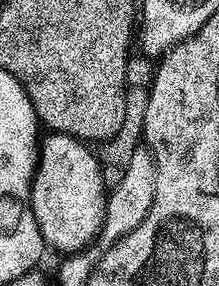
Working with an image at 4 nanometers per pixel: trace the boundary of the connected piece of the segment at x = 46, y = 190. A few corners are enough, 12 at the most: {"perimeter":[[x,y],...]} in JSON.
{"perimeter":[[44,135],[31,213],[44,245],[82,253],[109,190],[84,141]]}

